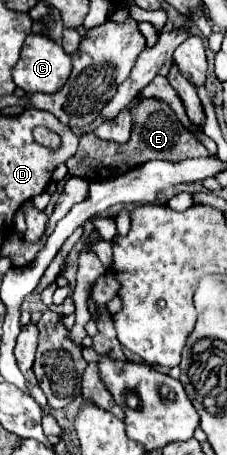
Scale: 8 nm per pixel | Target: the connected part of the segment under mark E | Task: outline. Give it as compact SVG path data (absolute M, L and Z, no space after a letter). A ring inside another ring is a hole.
M144 98L142 102L134 104L130 108L132 112L132 134L130 140L126 144L110 144L110 142L96 142L94 132L84 132L80 136L80 146L78 152L66 162L70 176L80 176L88 182L94 180L108 180L114 178L126 170L136 168L138 164L144 164L146 160L170 160L170 162L178 162L184 158L200 158L200 156L208 156L210 152L204 148L204 144L200 140L196 140L196 136L192 136L182 124L180 120L174 116L172 108L156 98Z

